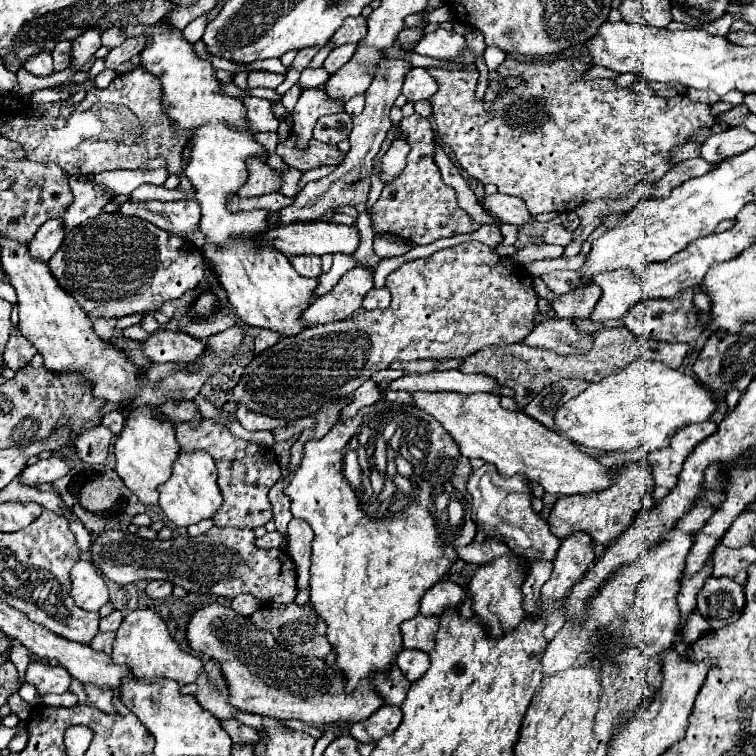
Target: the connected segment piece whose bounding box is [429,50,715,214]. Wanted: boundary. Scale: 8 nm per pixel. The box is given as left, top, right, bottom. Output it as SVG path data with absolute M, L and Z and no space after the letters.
M467 50L459 62L467 64L469 72L453 72L453 70L429 68L429 74L439 84L439 90L431 98L433 116L435 116L435 122L437 122L437 134L445 142L445 146L449 146L455 152L461 168L465 168L469 172L469 176L481 180L483 184L495 184L499 188L499 192L503 192L503 194L511 194L511 196L523 198L531 214L541 214L541 212L571 212L579 204L585 204L585 202L591 202L591 200L619 200L619 196L627 196L627 190L631 190L635 184L639 184L643 180L657 182L659 178L663 178L665 172L669 172L675 166L675 164L671 164L671 156L669 156L671 154L671 148L677 148L679 144L685 144L695 132L699 132L699 128L711 128L715 124L715 116L711 114L711 106L709 104L693 102L691 98L687 98L683 94L681 96L675 96L675 98L645 96L645 94L629 92L627 88L617 86L613 80L581 80L581 74L589 66L583 64L583 62L579 62L579 60L573 60L573 58L559 58L555 62L547 62L547 60L519 62L519 60L513 60L513 58L505 58L505 62L499 66L497 72L501 76L521 76L525 80L525 84L507 90L503 96L497 96L497 100L493 104L485 104L485 102L479 102L475 98L477 68L475 68L475 56L473 56L473 52Z

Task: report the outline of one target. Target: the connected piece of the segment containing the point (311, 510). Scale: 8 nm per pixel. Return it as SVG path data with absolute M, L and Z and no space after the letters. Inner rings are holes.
M379 400L373 406L367 406L363 410L357 412L357 416L335 424L329 434L325 434L321 440L309 440L305 444L305 456L293 476L293 480L287 484L285 494L291 498L291 512L295 518L305 520L315 538L313 538L313 554L311 554L311 604L315 608L315 612L319 614L319 618L327 624L327 638L335 648L337 654L337 666L341 668L345 680L347 680L347 692L355 692L357 684L363 678L375 676L375 674L389 674L395 656L403 650L403 642L401 642L401 630L399 624L403 620L413 618L415 614L419 614L419 602L423 598L423 594L435 584L439 582L449 568L459 560L455 556L455 546L453 540L457 534L467 534L467 540L473 540L473 536L477 534L477 526L471 518L471 510L469 510L469 500L467 500L467 492L465 492L465 484L471 472L471 464L469 458L463 458L457 444L453 442L451 434L427 412L423 412L417 406L411 404L399 404L399 402L387 402L387 400ZM393 436L403 436L399 440L399 448L393 448L391 438Z

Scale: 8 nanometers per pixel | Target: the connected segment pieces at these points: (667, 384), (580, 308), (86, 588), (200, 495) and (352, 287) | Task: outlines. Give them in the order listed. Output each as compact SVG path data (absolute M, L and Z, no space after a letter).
M635 360L623 372L607 376L601 382L591 382L585 392L565 402L555 414L555 424L559 434L587 448L627 452L647 446L649 450L659 450L667 448L669 438L683 426L709 420L713 410L715 402L711 394L695 378L659 362Z
M533 278L533 288L541 298L551 302L557 318L587 318L601 296L601 288L593 282L573 288L567 294L555 294L543 284L541 278Z
M81 558L71 568L71 596L83 610L99 610L107 600L107 586L97 568Z
M181 452L171 478L159 486L159 506L175 526L191 526L205 518L213 518L223 504L223 494L217 484L217 468L207 452Z
M365 268L349 270L331 292L319 296L303 312L303 322L309 326L329 324L353 316L361 308L363 296L373 288L373 274Z

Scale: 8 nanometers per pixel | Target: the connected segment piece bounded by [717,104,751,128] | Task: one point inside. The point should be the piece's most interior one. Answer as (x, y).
(734, 117)

